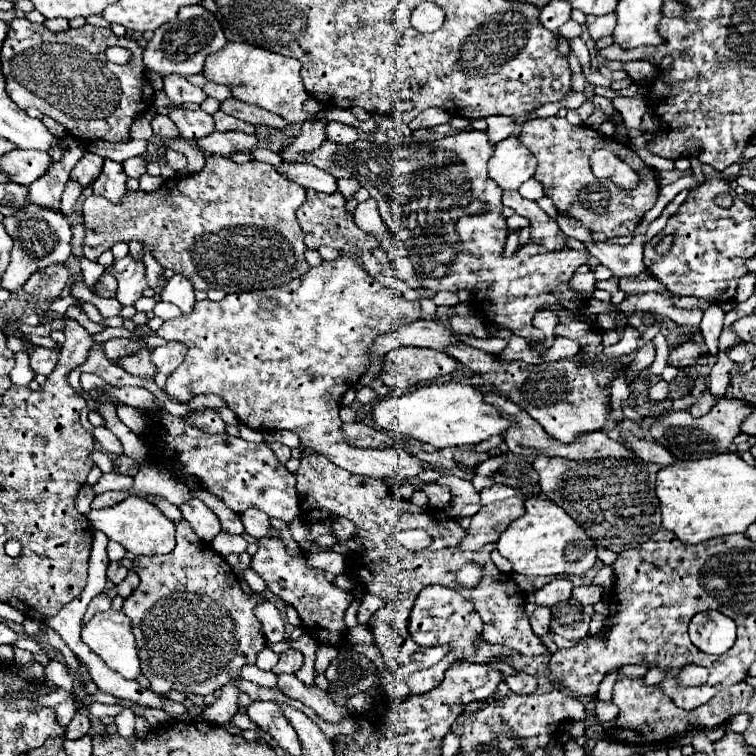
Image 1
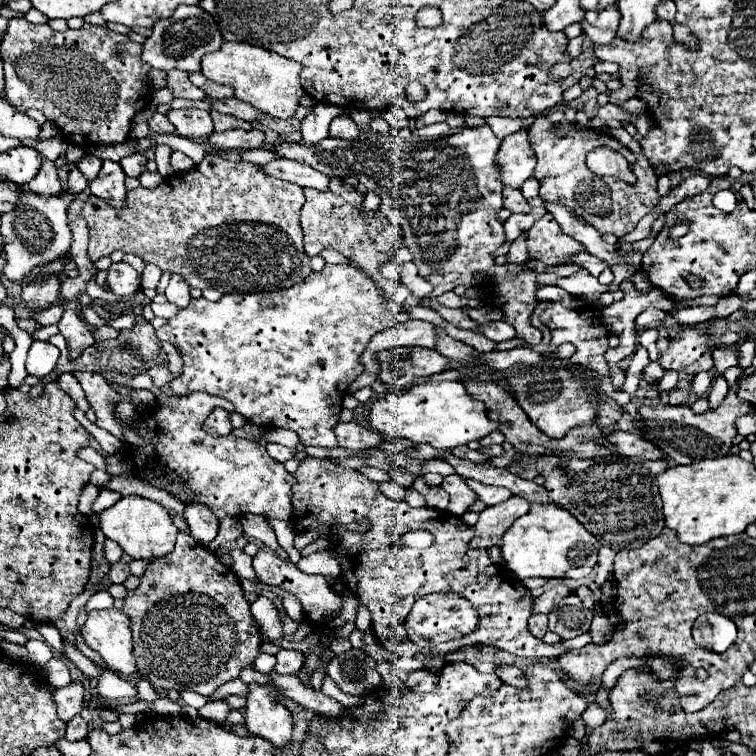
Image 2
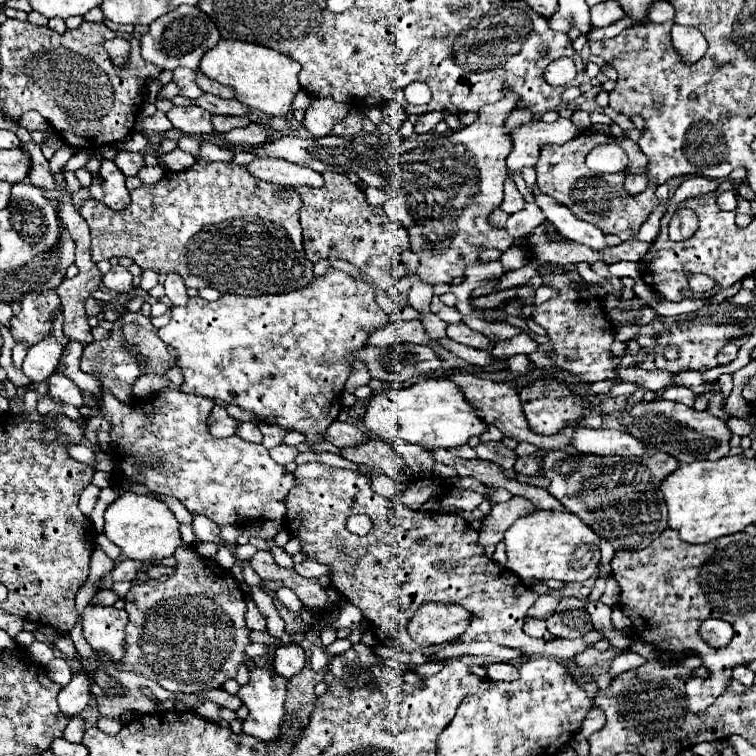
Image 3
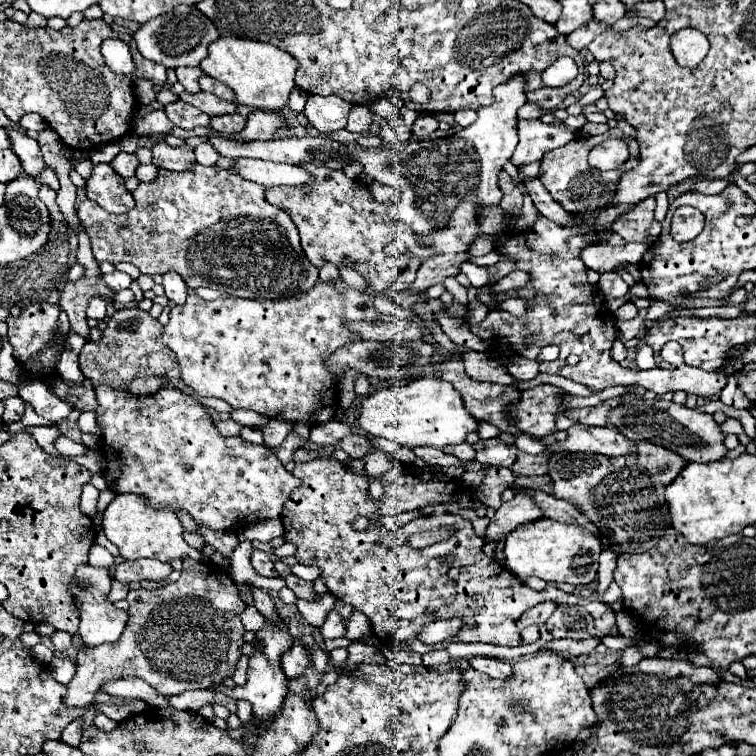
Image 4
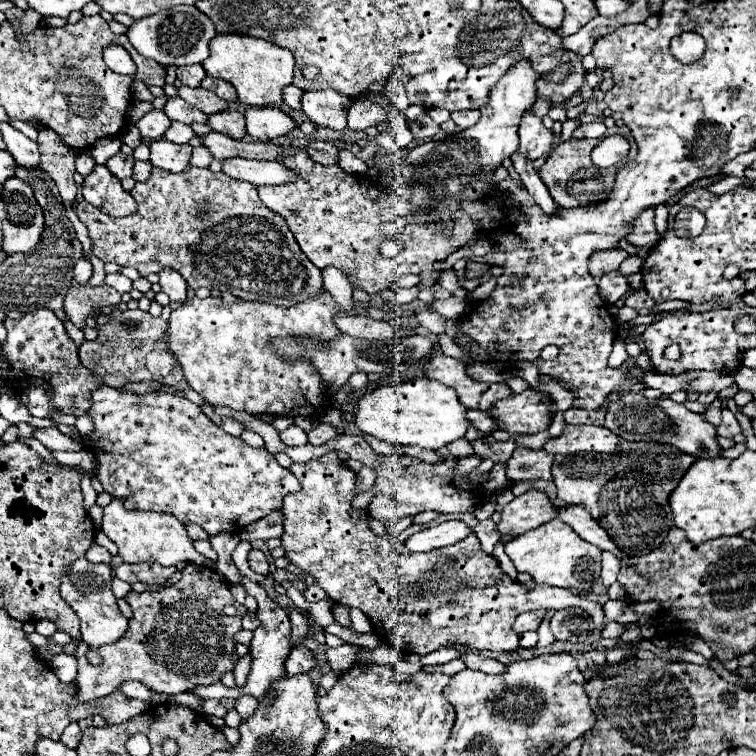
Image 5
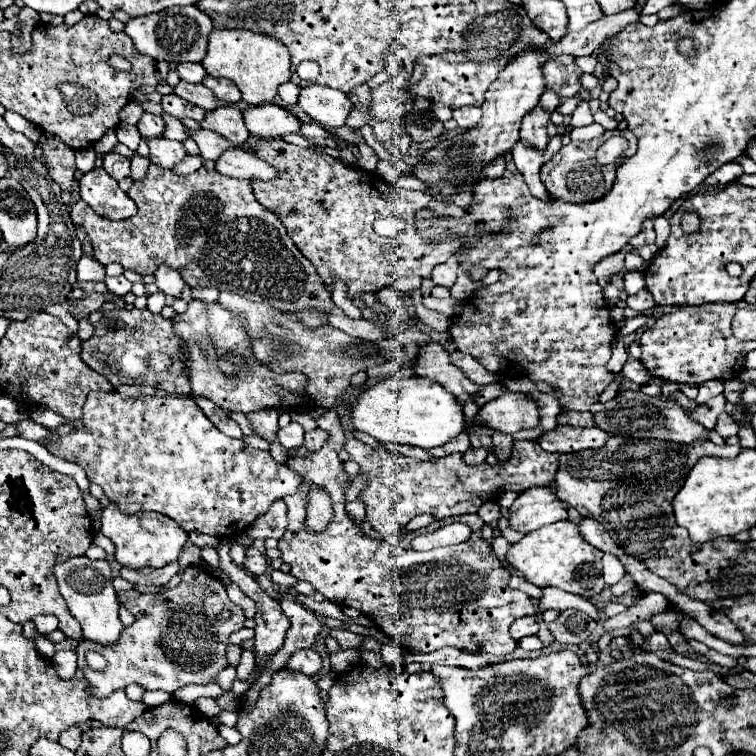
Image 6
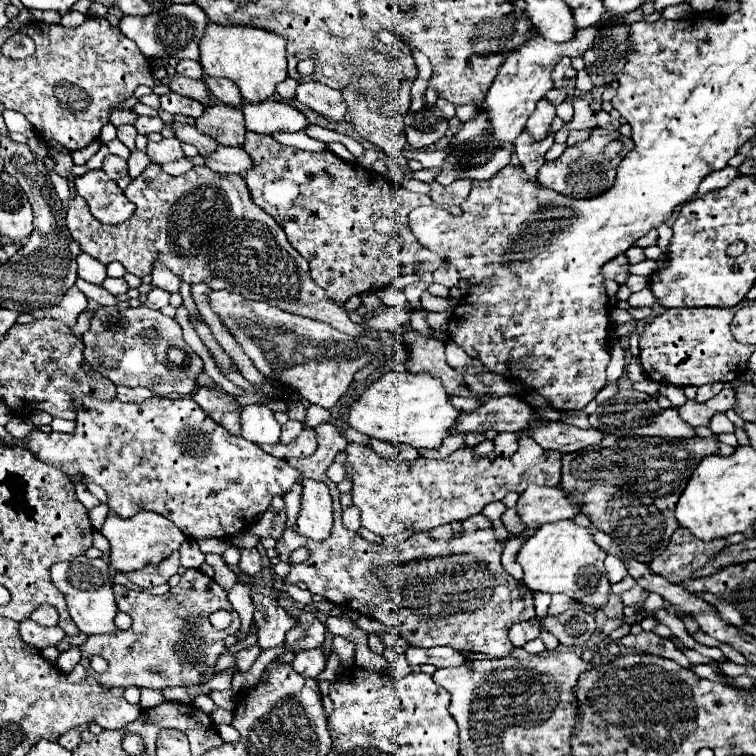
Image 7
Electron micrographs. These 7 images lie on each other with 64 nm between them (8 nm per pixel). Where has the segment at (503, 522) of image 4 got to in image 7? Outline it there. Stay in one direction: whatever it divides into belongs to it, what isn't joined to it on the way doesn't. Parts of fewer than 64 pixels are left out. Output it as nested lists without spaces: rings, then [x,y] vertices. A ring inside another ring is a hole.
[[[534,484],[520,494],[516,512],[526,530],[536,530],[548,522],[574,518],[578,514],[578,508],[566,498],[562,488]]]

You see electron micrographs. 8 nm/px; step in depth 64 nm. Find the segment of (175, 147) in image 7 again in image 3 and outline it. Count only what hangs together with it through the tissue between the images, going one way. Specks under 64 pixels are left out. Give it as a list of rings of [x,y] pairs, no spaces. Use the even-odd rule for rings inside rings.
[[[176,148],[176,150],[172,150],[172,152],[168,152],[168,154],[164,156],[164,164],[166,164],[168,170],[172,170],[172,172],[188,170],[194,162],[196,162],[196,160],[194,160],[188,152],[182,152],[180,148]]]

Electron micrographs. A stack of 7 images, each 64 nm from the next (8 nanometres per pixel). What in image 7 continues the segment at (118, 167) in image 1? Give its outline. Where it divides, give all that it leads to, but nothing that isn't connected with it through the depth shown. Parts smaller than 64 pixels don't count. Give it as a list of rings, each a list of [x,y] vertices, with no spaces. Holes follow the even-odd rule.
[[[90,170],[74,182],[76,192],[88,202],[90,212],[100,218],[100,222],[120,224],[134,214],[134,204],[102,170]]]

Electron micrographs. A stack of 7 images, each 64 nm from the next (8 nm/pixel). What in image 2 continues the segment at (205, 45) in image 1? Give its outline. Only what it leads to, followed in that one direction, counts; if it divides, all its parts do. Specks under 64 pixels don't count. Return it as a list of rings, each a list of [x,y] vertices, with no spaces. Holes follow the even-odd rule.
[[[180,6],[176,8],[174,16],[168,20],[160,20],[156,28],[152,28],[152,36],[144,42],[142,60],[150,64],[152,68],[170,72],[174,68],[184,72],[200,72],[200,60],[204,54],[216,52],[222,46],[224,38],[208,12],[204,12],[200,6]]]

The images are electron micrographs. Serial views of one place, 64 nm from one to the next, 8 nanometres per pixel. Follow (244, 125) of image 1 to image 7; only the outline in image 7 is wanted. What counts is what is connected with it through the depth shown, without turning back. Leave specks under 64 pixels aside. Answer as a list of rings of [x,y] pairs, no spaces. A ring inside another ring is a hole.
[[[214,104],[204,110],[204,116],[196,120],[196,128],[208,136],[214,136],[224,146],[244,144],[244,116],[236,106]]]

